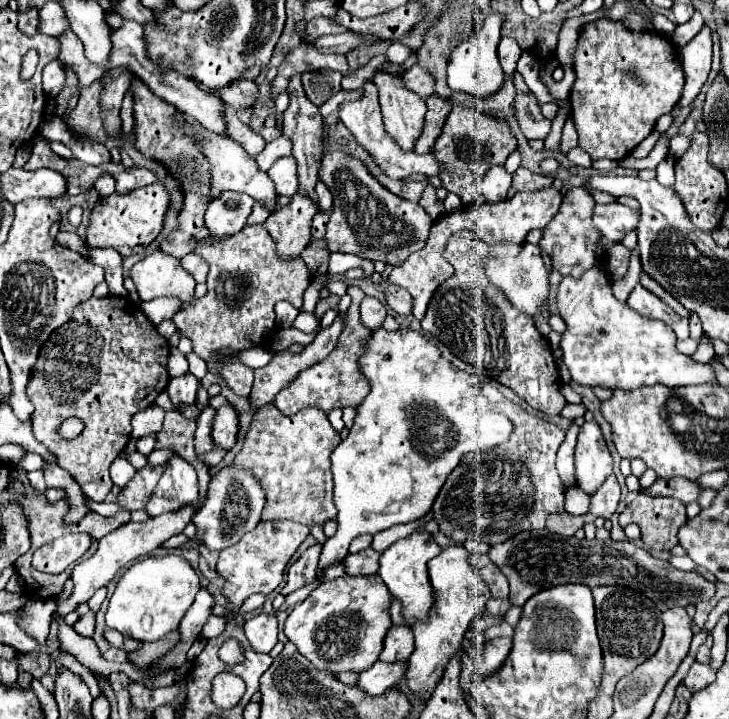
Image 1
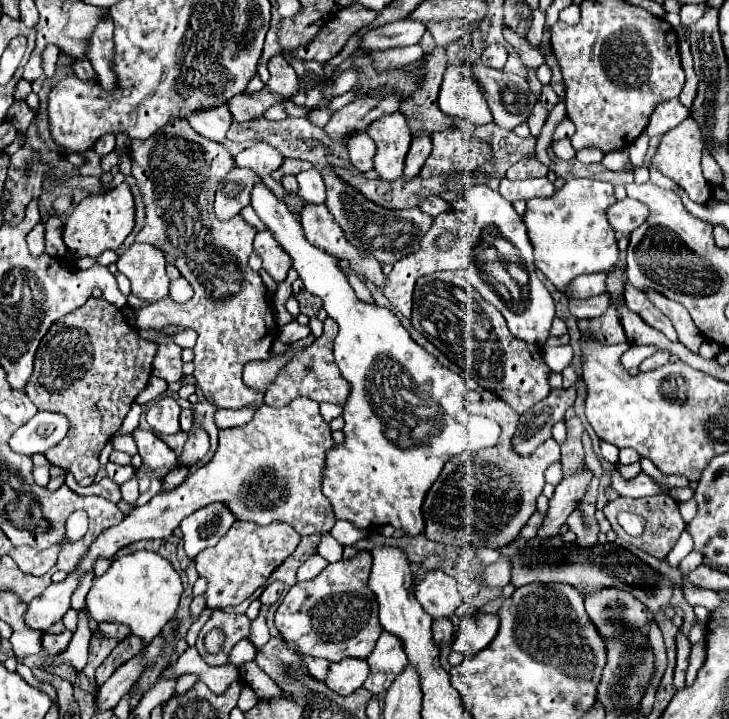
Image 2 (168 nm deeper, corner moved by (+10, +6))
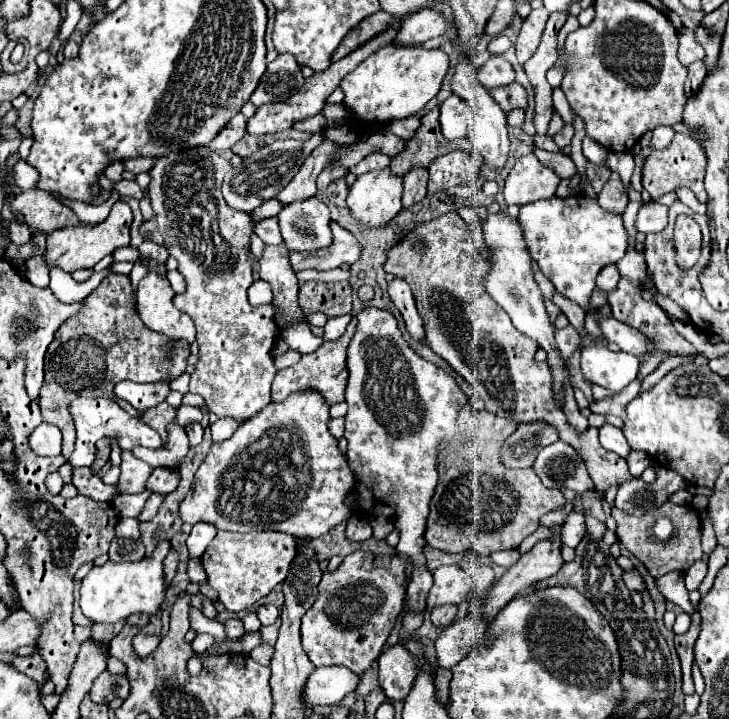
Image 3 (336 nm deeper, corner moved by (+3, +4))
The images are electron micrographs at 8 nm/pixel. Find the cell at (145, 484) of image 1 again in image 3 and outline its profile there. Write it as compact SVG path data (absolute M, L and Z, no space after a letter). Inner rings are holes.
M74 467L72 485L78 489L80 495L88 495L96 501L108 501L110 503L118 495L116 485L106 485L100 477L92 475L90 467Z

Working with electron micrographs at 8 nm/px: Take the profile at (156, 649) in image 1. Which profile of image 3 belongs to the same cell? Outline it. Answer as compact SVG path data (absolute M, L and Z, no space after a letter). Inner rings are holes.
M104 671L94 681L90 689L90 697L94 703L110 703L114 697L126 699L128 691L130 691L130 685L124 675L114 675L110 671Z

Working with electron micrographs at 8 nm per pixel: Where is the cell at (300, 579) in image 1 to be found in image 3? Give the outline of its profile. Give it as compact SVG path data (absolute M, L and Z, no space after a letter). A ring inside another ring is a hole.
M274 603L260 605L258 611L256 611L256 615L258 615L258 619L260 619L262 625L272 625L276 621L276 617L278 617L278 609L276 609Z

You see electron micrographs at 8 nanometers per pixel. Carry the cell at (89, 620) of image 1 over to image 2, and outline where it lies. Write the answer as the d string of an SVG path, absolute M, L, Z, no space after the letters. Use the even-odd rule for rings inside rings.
M63 631L63 633L59 633L59 635L51 635L51 633L43 633L43 637L41 637L41 645L43 645L43 649L47 651L47 653L51 653L51 655L57 655L57 653L61 653L65 647L67 647L67 643L71 641L71 631Z

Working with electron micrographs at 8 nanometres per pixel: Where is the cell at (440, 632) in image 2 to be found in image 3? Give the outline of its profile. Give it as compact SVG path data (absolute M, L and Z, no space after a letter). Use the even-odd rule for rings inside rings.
M444 605L444 607L438 607L432 611L432 623L434 627L448 627L456 617L456 607L454 605Z

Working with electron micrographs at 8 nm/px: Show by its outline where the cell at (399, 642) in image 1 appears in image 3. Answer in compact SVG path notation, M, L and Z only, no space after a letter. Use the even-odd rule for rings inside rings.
M388 647L378 659L378 681L388 699L404 701L416 679L416 659L402 647Z

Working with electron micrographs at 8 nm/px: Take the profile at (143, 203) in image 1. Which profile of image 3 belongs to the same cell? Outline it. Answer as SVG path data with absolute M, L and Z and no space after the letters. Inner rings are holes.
M116 201L112 211L110 211L110 215L106 217L106 221L102 221L98 225L92 225L92 227L76 225L76 227L56 229L54 233L50 233L48 239L46 239L44 259L46 259L48 267L50 265L58 265L66 273L72 273L76 269L94 267L102 257L110 255L114 249L130 245L130 223L132 223L130 205L126 201Z

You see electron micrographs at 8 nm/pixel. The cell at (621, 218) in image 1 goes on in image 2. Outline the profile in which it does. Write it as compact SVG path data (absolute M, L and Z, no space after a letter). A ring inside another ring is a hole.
M627 197L623 201L617 201L613 207L609 207L607 215L609 215L609 223L613 225L615 231L629 235L633 229L637 229L641 223L645 223L645 219L649 217L649 207L641 201Z

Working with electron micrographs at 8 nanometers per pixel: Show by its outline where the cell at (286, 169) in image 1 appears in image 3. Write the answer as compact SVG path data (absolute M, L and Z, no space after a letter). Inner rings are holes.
M318 197L292 201L278 213L280 231L290 251L316 251L332 243L330 211Z

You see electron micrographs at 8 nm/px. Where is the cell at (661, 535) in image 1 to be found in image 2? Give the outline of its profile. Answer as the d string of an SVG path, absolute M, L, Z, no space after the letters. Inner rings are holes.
M667 493L653 495L653 497L641 497L641 499L619 497L619 499L611 501L611 503L607 503L607 505L603 507L603 513L607 515L607 519L609 519L613 531L617 533L619 539L631 543L633 547L637 547L637 549L641 549L641 551L645 551L645 553L649 553L649 555L653 555L653 557L657 557L657 559L665 559L665 557L667 557L667 553L675 547L679 535L681 535L683 529L685 529L685 523L683 523L683 519L681 519L681 515L679 515L679 505L677 505L677 501L671 499ZM619 511L637 513L637 515L641 515L641 517L647 521L647 523L645 523L645 531L643 531L641 537L637 537L637 539L635 539L635 537L629 537L629 535L621 529L621 525L615 521Z

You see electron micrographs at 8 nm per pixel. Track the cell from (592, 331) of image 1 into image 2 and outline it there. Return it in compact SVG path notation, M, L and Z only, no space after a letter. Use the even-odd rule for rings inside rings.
M591 273L591 275L581 275L577 277L567 291L567 299L577 299L577 297L593 297L605 293L605 279L607 273Z

